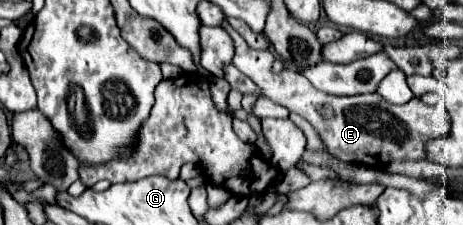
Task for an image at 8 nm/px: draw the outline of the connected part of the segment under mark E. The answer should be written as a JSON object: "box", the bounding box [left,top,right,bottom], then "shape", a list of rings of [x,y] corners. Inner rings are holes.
{"box":[221,20,445,168],"shape":[[[227,20],[221,22],[221,28],[227,30],[235,42],[233,64],[247,74],[261,90],[261,94],[291,112],[301,114],[319,134],[325,150],[335,158],[351,164],[365,164],[371,168],[385,168],[395,160],[423,160],[425,142],[433,130],[433,110],[445,110],[441,104],[427,106],[419,98],[403,106],[385,102],[379,94],[361,94],[361,96],[331,96],[321,90],[315,90],[311,82],[295,72],[293,68],[283,68],[279,74],[271,72],[273,54],[269,50],[253,50],[247,42],[229,26]]]}

